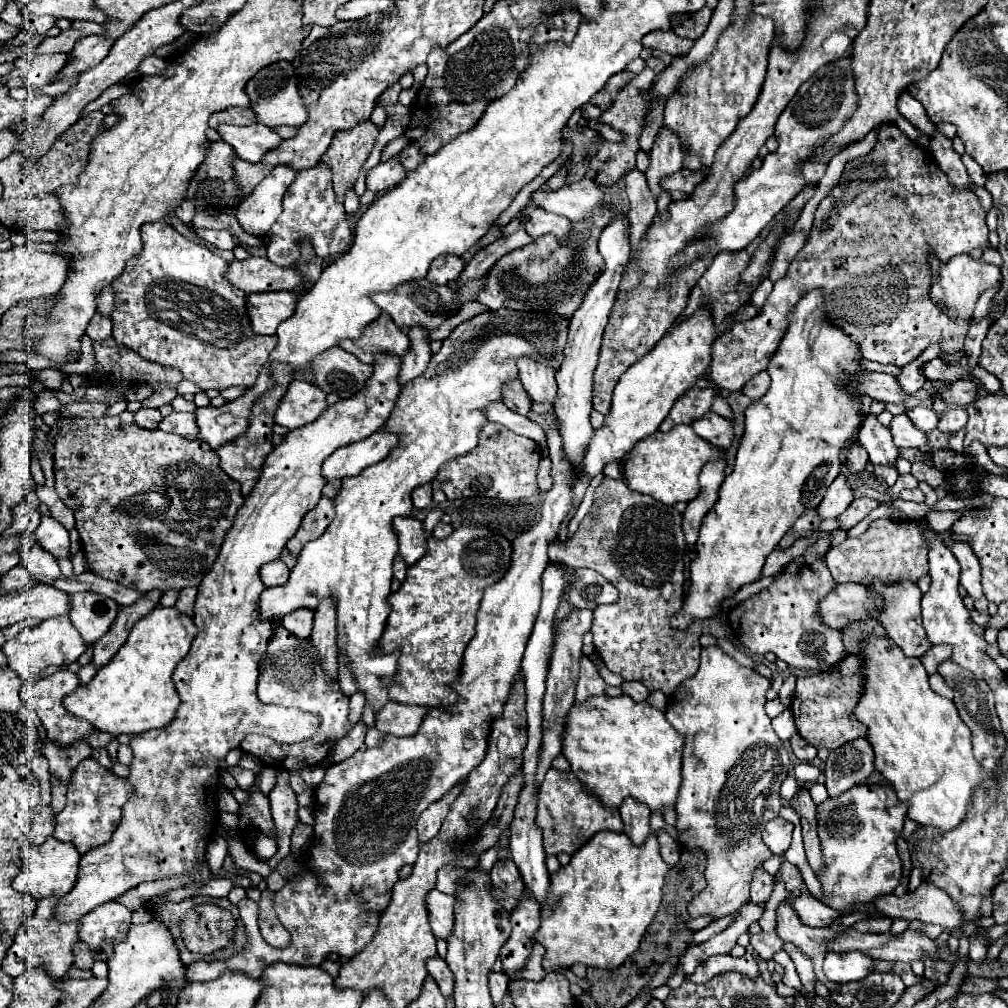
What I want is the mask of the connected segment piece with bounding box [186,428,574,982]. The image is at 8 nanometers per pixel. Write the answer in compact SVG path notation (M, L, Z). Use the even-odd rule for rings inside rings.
M546 428L548 450L552 460L552 478L554 486L546 494L542 504L542 520L512 540L514 560L510 560L510 572L498 584L486 588L480 610L478 610L478 624L476 634L466 646L462 658L462 676L452 684L454 692L458 692L456 704L450 708L430 708L424 716L422 728L410 738L394 738L386 736L386 742L380 748L358 750L352 758L332 764L326 768L324 780L316 786L314 796L314 840L310 844L310 858L304 864L302 872L288 880L280 892L274 896L274 908L282 926L290 932L290 946L288 948L272 948L262 940L258 925L259 904L249 898L244 898L238 904L240 919L246 926L248 944L242 952L226 962L194 962L186 968L188 982L206 982L222 976L226 970L246 972L250 978L258 978L266 966L274 962L298 964L298 966L320 966L330 952L336 952L342 958L352 958L360 952L374 936L377 930L380 912L388 906L392 898L392 886L398 882L398 870L406 864L414 864L418 856L418 834L416 834L416 818L428 808L428 804L440 800L452 786L462 782L484 758L486 754L486 736L490 734L490 720L494 716L502 716L502 704L506 704L506 696L510 694L510 684L520 670L522 654L526 642L530 638L534 620L540 608L540 588L542 588L542 572L548 564L548 542L556 540L558 528L566 518L570 504L572 504L572 484L574 484L574 468L568 460L564 460L562 452L562 438L554 428Z

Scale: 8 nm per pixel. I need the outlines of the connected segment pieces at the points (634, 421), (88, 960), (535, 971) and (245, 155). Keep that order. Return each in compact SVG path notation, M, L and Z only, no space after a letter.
M702 308L690 316L690 320L682 320L678 328L672 330L646 354L642 360L632 364L620 378L614 388L612 412L606 416L606 426L596 430L592 442L586 450L582 470L586 476L596 476L602 468L612 460L622 460L638 440L654 434L662 420L668 416L674 402L688 392L698 378L702 378L712 360L712 344L716 340L716 326L710 320L710 312Z
M78 942L76 946L74 946L74 966L76 968L80 968L80 970L88 970L88 968L92 968L92 956L90 956L90 950L86 948L86 944L82 944L82 942Z
M535 943L532 948L532 954L526 962L526 972L516 972L514 976L510 976L510 980L542 980L542 976L546 976L546 972L542 972L542 956L544 956L544 948L540 944Z
M220 124L218 134L226 144L230 144L242 160L258 162L268 150L276 148L282 138L272 132L264 124L250 124L250 126L232 126L232 124Z

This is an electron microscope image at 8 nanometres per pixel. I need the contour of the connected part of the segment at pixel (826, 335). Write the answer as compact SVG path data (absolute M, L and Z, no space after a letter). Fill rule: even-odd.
M808 292L790 312L786 336L782 338L778 352L770 358L770 390L746 408L746 428L738 446L734 472L726 476L718 490L716 504L702 520L700 536L696 542L696 558L692 562L690 588L684 594L682 610L676 612L670 622L674 630L686 630L694 620L716 616L726 596L734 596L734 592L738 592L738 588L742 588L744 584L756 582L762 576L762 566L768 554L788 534L798 516L820 504L828 486L838 476L842 456L854 442L860 422L866 414L862 412L864 406L858 394L852 394L846 386L838 388L838 384L846 380L848 372L862 370L858 360L858 344L854 344L840 328L832 326L826 320L824 292Z

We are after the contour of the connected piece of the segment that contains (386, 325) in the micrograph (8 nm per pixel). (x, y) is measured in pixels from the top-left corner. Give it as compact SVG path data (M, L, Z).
M380 312L378 320L374 320L370 328L364 328L358 340L342 340L338 346L354 354L358 360L372 364L376 352L388 352L402 358L410 348L410 340L386 312Z

